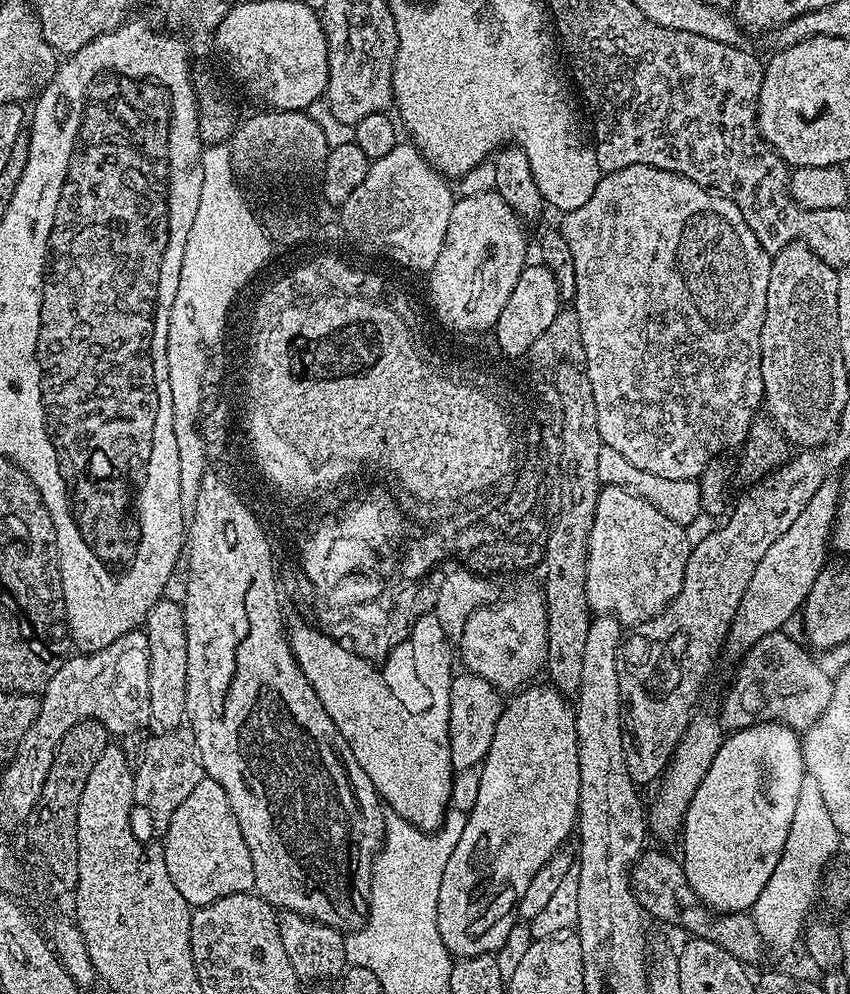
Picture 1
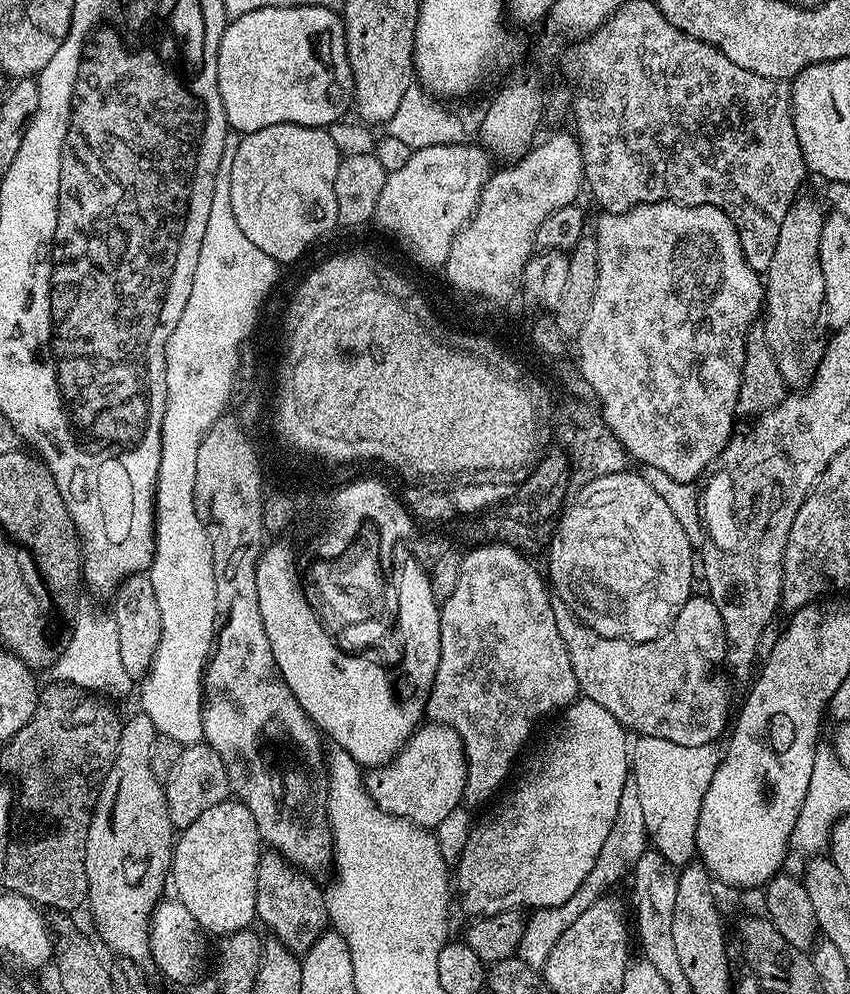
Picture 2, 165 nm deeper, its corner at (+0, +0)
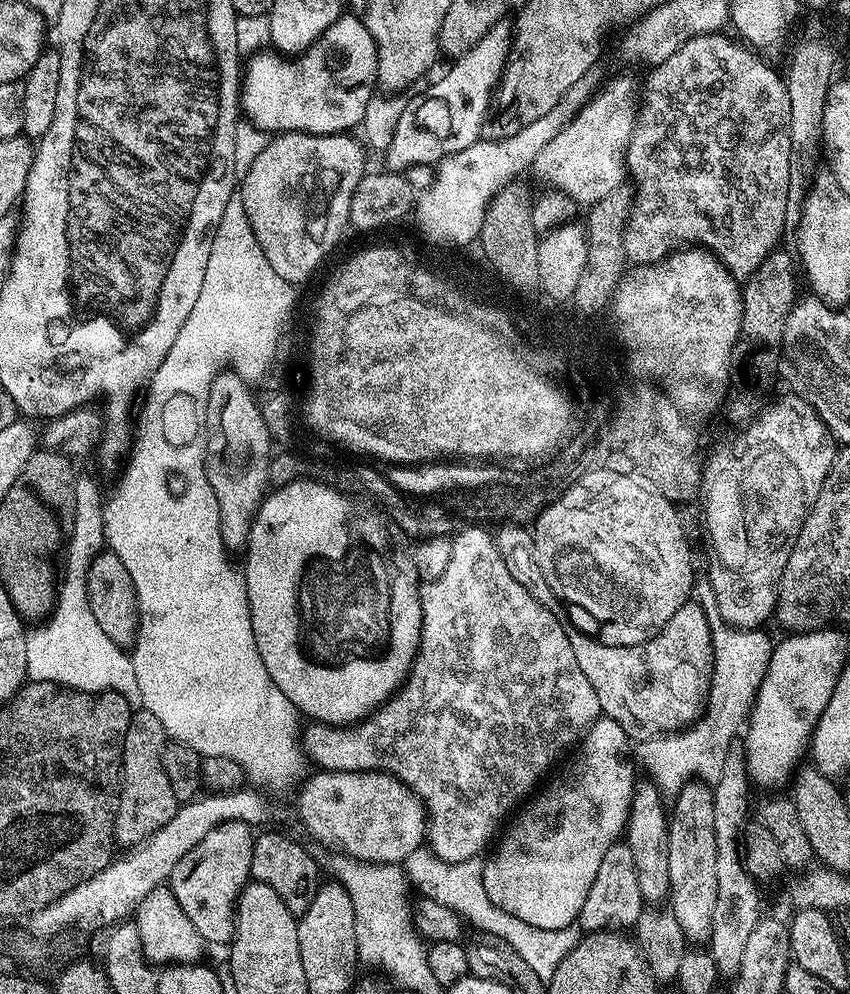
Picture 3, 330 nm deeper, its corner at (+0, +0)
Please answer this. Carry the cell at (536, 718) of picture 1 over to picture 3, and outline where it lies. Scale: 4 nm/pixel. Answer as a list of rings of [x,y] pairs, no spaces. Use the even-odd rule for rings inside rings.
[[[602,718],[593,725],[579,752],[576,773],[565,784],[556,784],[544,793],[533,795],[499,837],[496,853],[483,861],[484,885],[490,902],[514,918],[538,926],[538,930],[562,930],[579,921],[582,904],[586,902],[586,894],[590,894],[590,886],[594,886],[594,878],[598,878],[598,866],[602,866],[606,850],[626,832],[632,788],[638,779],[633,741],[618,722]]]

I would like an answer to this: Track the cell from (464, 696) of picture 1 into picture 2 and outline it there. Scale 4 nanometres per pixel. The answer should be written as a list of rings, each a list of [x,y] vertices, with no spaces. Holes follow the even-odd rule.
[[[428,722],[425,723],[425,725],[425,728],[417,727],[415,731],[413,731],[412,737],[408,739],[408,743],[405,744],[404,748],[396,754],[396,758],[392,763],[382,764],[380,767],[373,768],[367,773],[366,787],[368,793],[372,795],[373,800],[379,805],[380,811],[388,812],[391,816],[401,816],[403,820],[408,820],[411,824],[418,824],[421,828],[435,830],[442,822],[442,818],[446,818],[446,814],[450,814],[454,809],[461,807],[462,801],[465,799],[466,793],[464,787],[468,781],[468,763],[464,757],[464,743],[462,742],[462,738],[456,731],[454,731],[454,729],[445,724],[438,724],[435,722]]]

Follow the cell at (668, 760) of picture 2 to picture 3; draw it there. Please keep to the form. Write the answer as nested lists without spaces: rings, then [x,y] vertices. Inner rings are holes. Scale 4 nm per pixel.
[[[694,550],[690,556],[691,594],[689,601],[701,606],[710,626],[712,648],[711,685],[705,700],[704,711],[690,727],[679,732],[665,733],[652,740],[641,741],[636,748],[637,761],[646,764],[651,779],[655,780],[662,792],[675,794],[686,781],[700,779],[716,785],[722,778],[726,754],[736,736],[736,731],[745,727],[752,706],[756,703],[756,692],[770,666],[774,647],[764,630],[736,628],[727,624],[718,609],[717,594],[710,582],[712,565],[707,551]]]

